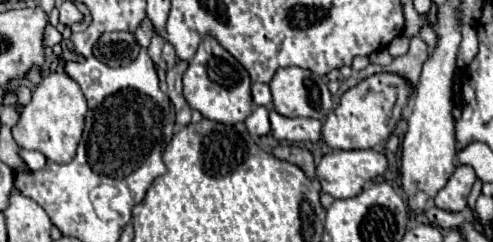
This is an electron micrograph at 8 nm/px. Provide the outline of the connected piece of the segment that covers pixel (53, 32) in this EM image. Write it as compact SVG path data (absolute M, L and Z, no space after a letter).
M50 23L46 26L43 37L45 37L45 47L53 47L54 45L60 43L63 38L59 31L50 25Z

